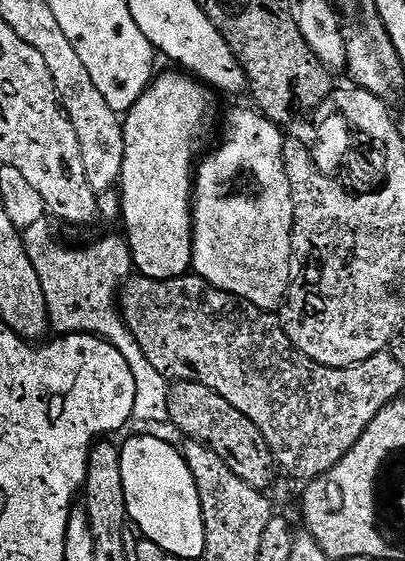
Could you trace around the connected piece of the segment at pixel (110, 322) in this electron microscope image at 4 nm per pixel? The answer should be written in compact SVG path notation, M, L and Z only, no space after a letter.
M46 218L37 221L37 225L29 225L23 232L23 244L27 255L31 259L33 269L37 269L37 277L43 286L43 292L47 298L47 309L49 312L49 323L56 332L68 335L95 335L99 339L109 341L129 361L129 369L133 369L133 377L137 381L137 397L135 398L135 409L133 417L145 423L164 423L169 421L168 417L168 393L170 382L145 357L141 345L133 337L133 333L127 328L127 323L119 310L117 296L124 282L133 275L133 264L131 262L131 246L126 238L103 239L92 247L66 247L61 240L55 236L55 231L49 225Z

